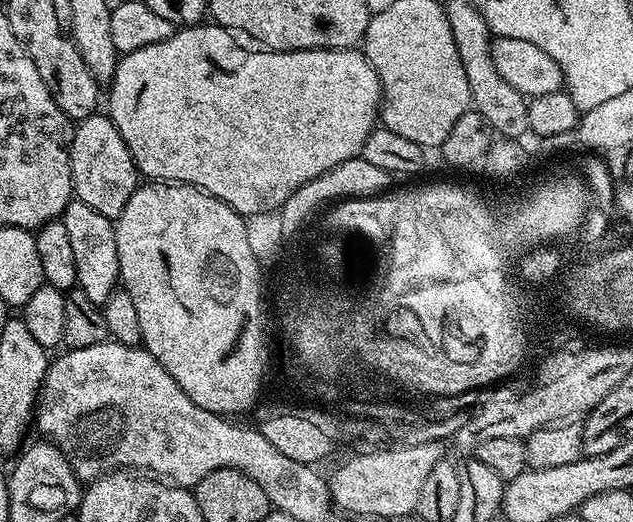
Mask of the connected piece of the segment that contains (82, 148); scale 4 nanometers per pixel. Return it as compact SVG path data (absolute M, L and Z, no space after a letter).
M100 111L89 115L72 130L70 171L75 200L86 203L86 207L94 207L98 215L106 215L113 219L122 215L130 195L138 184L136 164L118 127L114 127L111 117Z

